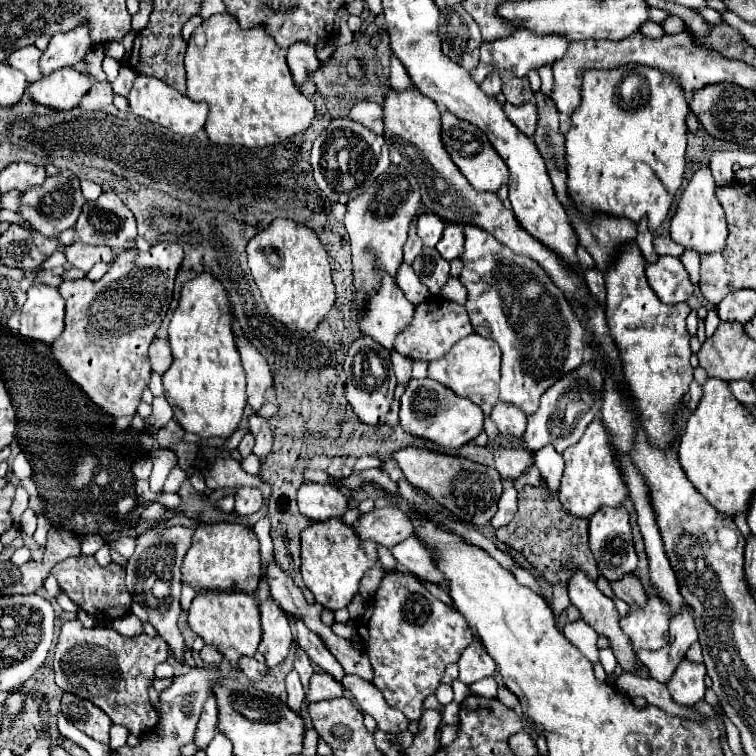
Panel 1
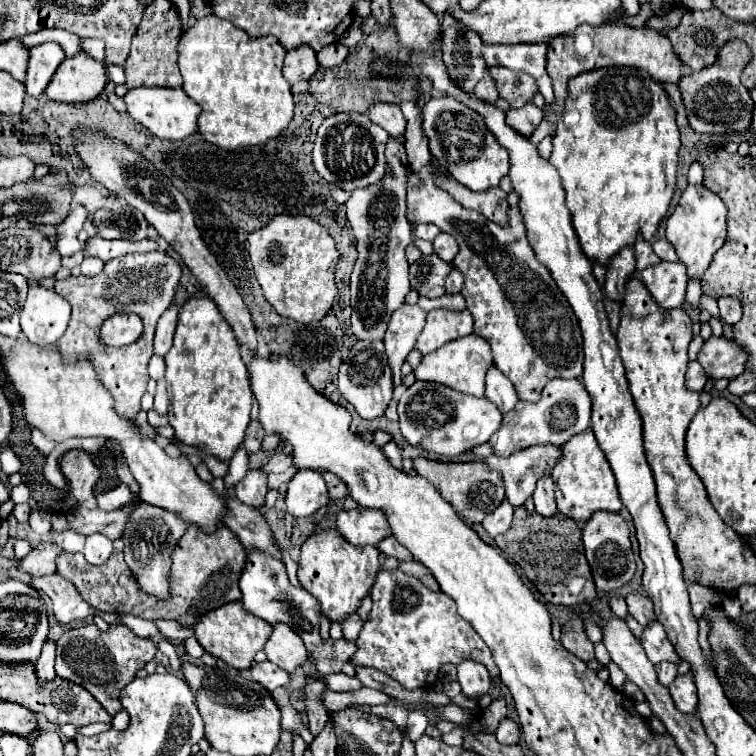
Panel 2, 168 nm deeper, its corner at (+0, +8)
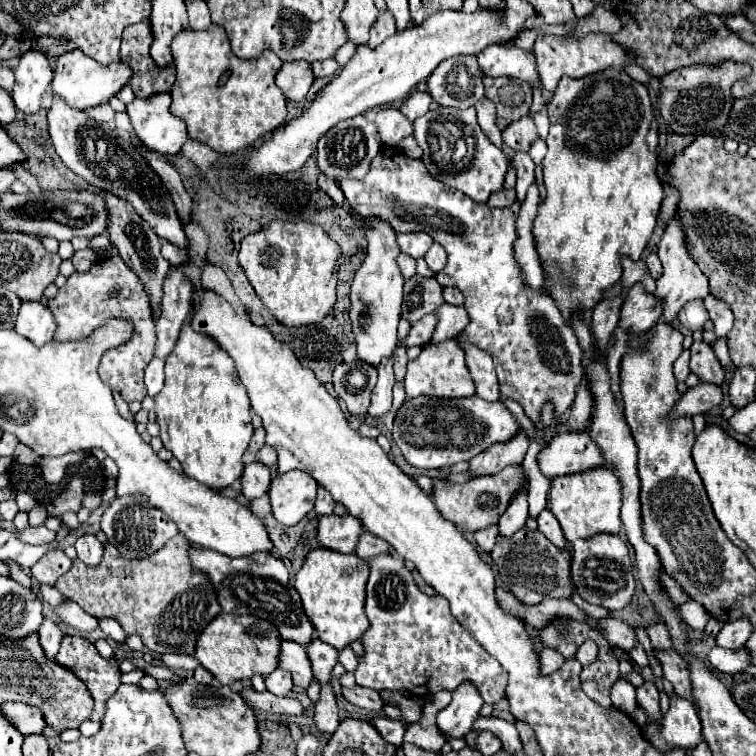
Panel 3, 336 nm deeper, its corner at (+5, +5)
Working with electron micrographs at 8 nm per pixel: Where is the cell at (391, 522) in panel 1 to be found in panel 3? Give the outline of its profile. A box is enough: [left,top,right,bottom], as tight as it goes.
[317,515,363,553]

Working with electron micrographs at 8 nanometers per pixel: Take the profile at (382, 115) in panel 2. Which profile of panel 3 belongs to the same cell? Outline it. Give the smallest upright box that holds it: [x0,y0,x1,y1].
[375,109,413,145]

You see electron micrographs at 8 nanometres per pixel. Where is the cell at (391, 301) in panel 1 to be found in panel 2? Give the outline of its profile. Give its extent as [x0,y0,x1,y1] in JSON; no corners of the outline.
[384,302,426,386]

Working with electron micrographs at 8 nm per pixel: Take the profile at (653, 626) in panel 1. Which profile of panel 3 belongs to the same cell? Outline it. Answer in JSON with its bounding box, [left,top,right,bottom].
[657,651,695,705]

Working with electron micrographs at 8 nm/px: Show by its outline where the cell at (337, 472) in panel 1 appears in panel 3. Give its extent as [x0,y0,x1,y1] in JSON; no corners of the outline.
[315,487,335,515]

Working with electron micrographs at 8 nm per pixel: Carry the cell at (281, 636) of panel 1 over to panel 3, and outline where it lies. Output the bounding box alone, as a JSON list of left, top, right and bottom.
[279,641,313,689]

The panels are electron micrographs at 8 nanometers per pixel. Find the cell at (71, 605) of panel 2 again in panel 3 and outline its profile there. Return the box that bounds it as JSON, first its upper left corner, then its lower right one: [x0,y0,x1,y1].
[55,601,99,631]

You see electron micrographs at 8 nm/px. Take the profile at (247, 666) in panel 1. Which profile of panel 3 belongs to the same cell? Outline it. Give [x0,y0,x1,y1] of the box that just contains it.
[265,669,293,697]

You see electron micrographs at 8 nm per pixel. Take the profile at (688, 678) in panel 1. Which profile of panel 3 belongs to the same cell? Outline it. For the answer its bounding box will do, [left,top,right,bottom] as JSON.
[645,695,703,753]

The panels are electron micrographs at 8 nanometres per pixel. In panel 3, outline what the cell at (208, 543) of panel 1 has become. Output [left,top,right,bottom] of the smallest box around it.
[55,533,221,655]

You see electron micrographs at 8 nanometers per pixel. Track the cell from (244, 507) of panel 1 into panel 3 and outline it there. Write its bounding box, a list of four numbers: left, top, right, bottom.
[241,461,271,499]

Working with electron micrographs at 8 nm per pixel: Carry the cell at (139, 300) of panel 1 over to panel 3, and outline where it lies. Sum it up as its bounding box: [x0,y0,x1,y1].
[49,259,155,401]

